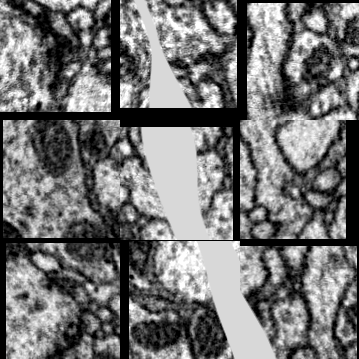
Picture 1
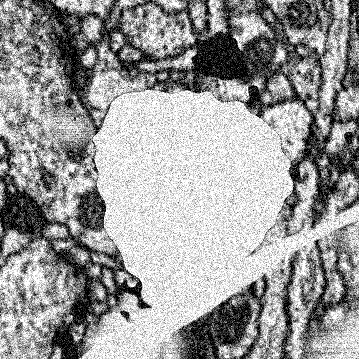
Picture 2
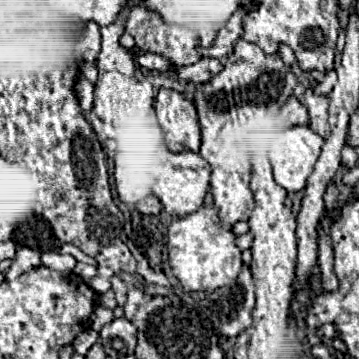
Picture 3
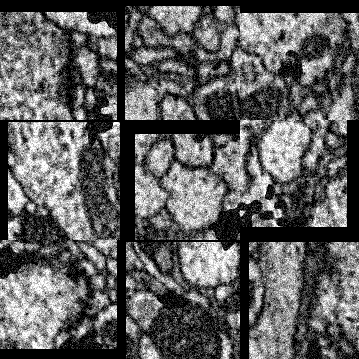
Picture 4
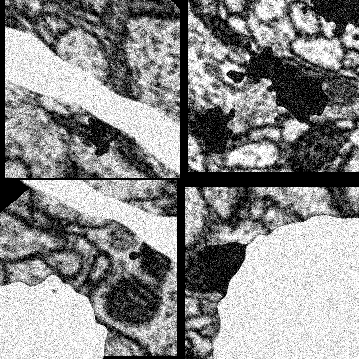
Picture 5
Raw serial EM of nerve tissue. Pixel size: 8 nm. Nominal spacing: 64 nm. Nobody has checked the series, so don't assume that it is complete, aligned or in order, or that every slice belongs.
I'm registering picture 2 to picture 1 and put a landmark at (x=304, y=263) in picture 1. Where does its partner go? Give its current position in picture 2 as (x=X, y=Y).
(x=285, y=271)

